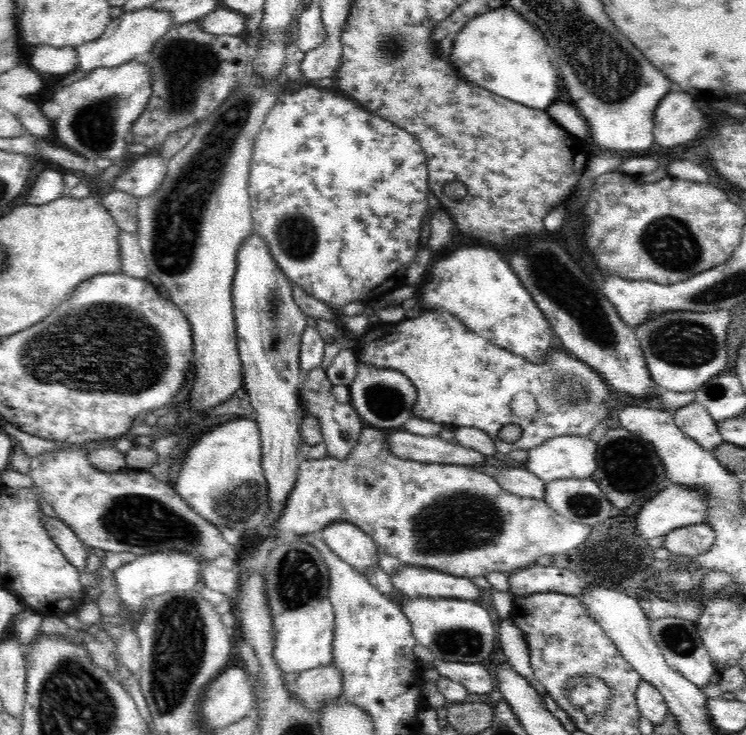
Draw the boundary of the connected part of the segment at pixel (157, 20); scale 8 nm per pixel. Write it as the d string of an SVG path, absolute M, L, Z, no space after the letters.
M152 6L131 12L124 11L108 25L108 28L98 37L98 40L76 47L79 68L85 76L96 68L118 68L126 62L138 59L140 54L146 54L154 48L158 39L162 38L172 28L172 13L166 9L156 9Z

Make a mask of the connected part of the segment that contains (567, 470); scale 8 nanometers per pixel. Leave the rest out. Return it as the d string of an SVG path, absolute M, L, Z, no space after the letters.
M557 436L531 448L525 461L526 469L544 482L560 479L590 479L596 470L597 436Z

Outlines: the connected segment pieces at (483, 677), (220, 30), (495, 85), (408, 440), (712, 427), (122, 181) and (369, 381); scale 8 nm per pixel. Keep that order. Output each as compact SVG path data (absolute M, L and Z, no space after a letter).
M440 660L435 664L441 676L461 682L470 694L490 694L494 688L494 680L482 663Z
M218 8L198 20L204 31L214 35L244 35L247 16L226 8Z
M508 4L467 22L451 49L448 62L462 78L498 96L540 110L547 110L558 96L558 74L552 68L551 54L546 54L543 34Z
M398 431L386 436L390 451L403 459L418 462L439 462L460 466L486 464L485 455L473 448L466 448L456 442L448 442L437 434L418 436L408 431Z
M696 400L676 410L675 423L684 434L708 452L712 452L725 441L718 432L717 422Z
M146 155L134 160L134 164L122 169L114 180L113 188L137 199L156 192L166 176L168 161L160 155Z
M355 360L355 376L349 385L350 404L358 412L364 424L374 428L402 428L405 422L414 417L414 402L417 390L412 381L397 370L391 368L376 368L371 364L364 364Z

